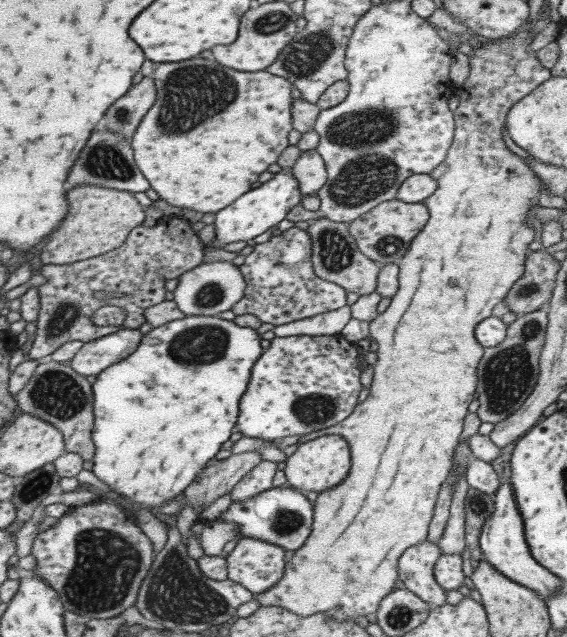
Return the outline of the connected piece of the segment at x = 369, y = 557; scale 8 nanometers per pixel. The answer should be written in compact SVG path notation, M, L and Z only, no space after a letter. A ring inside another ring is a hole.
M527 19L523 25L518 26L508 38L499 37L494 42L482 44L481 48L474 49L474 54L468 56L469 74L460 87L455 87L454 95L459 95L459 105L452 111L454 121L453 138L448 146L445 158L431 172L430 177L437 181L436 189L432 195L426 197L422 203L428 210L429 216L424 227L415 235L408 249L398 261L397 290L391 297L390 303L384 312L376 315L376 318L368 322L368 337L376 341L376 363L372 365L372 383L368 389L368 395L362 403L357 404L351 415L345 417L337 425L312 431L302 435L296 445L302 444L322 435L339 435L346 441L349 447L350 466L346 477L338 485L321 491L316 496L313 505L313 516L311 530L304 543L294 550L290 560L284 564L282 577L263 593L253 595L260 606L280 606L296 615L308 617L312 613L324 611L326 616L334 619L354 619L358 615L374 613L380 601L391 593L397 579L397 559L407 551L411 545L422 543L427 537L427 527L431 517L440 486L445 482L452 466L452 454L459 443L459 437L463 428L463 419L466 417L468 405L473 401L472 395L476 393L476 369L482 358L484 349L474 338L474 329L480 321L491 317L490 311L496 303L503 301L510 286L521 276L525 255L529 249L527 245L534 239L533 223L527 219L527 211L538 204L540 179L533 171L524 164L521 157L512 154L504 142L502 142L502 129L505 127L508 110L519 99L528 95L537 85L546 81L551 75L548 69L542 67L535 58L535 52L526 52L526 47L532 41L528 34L530 20Z

